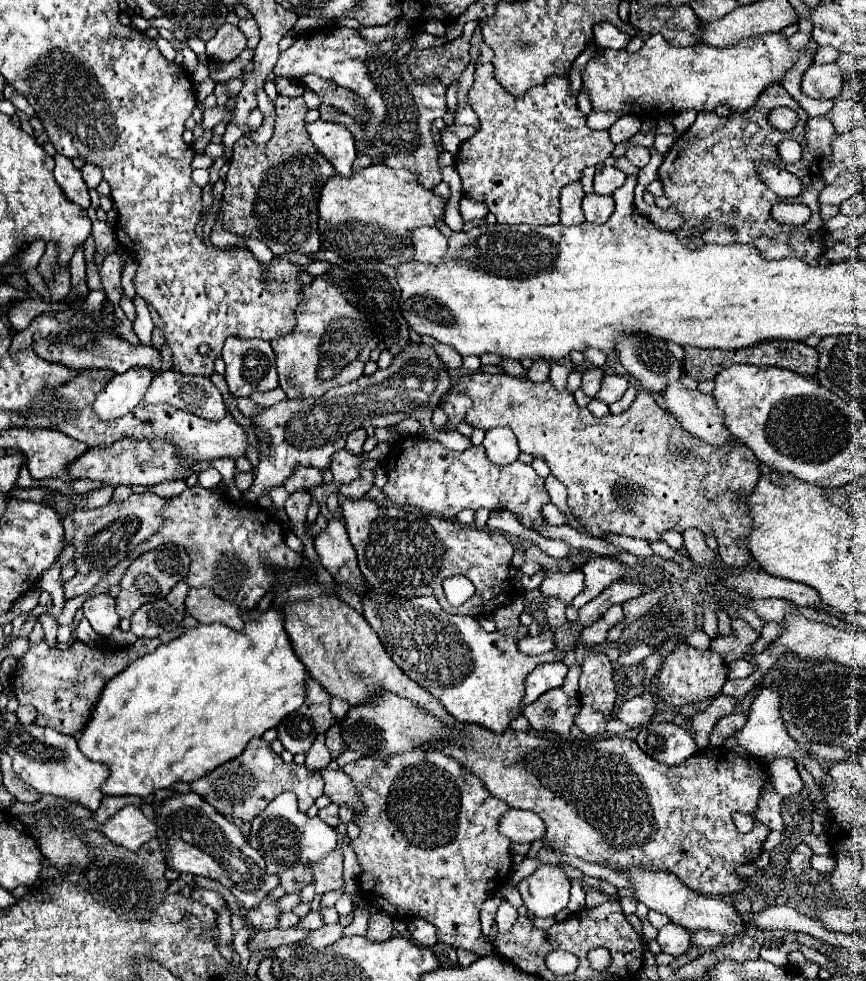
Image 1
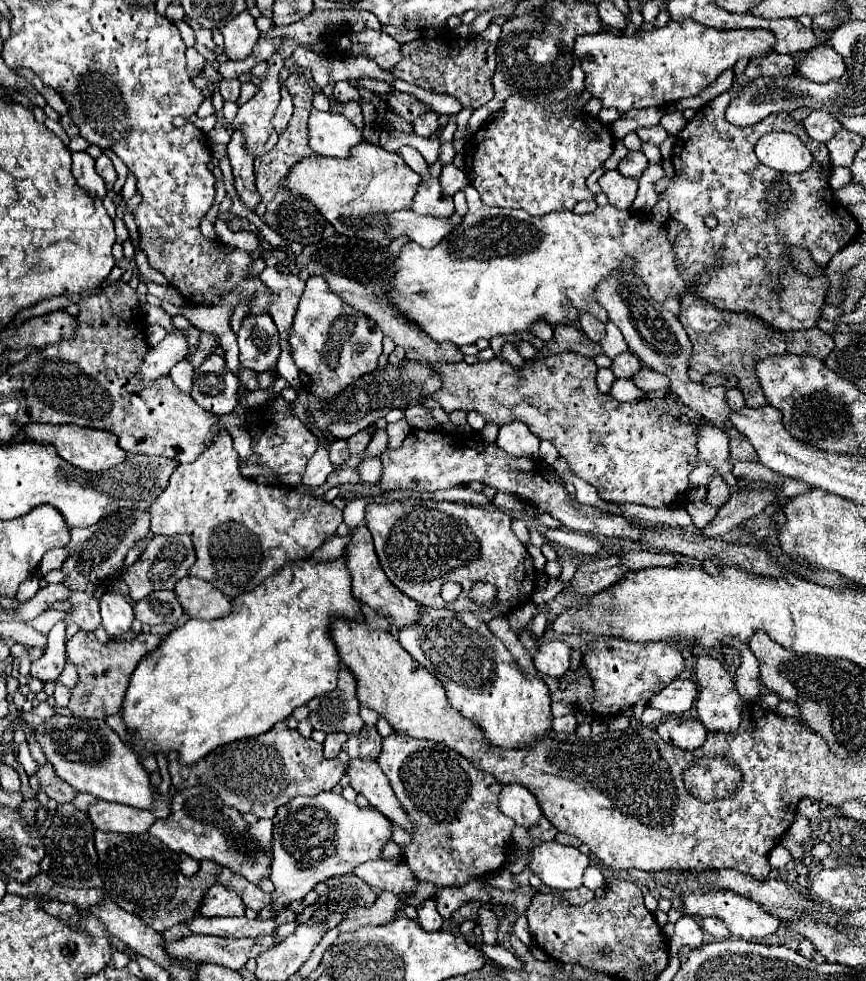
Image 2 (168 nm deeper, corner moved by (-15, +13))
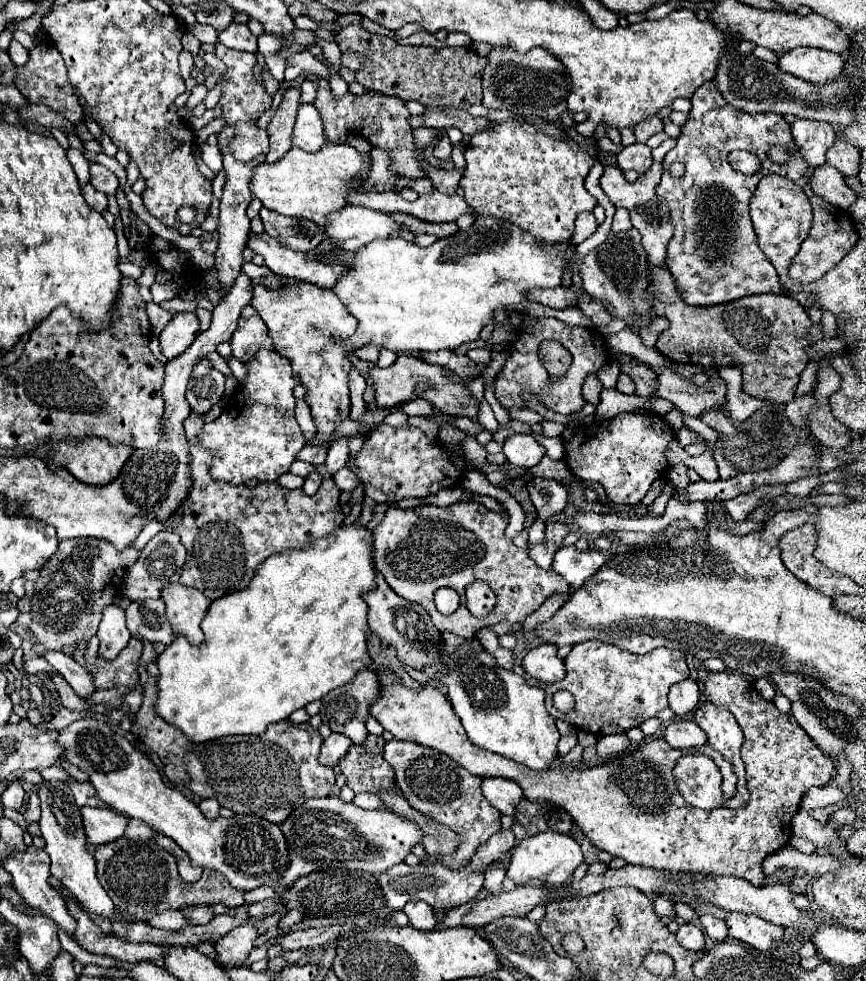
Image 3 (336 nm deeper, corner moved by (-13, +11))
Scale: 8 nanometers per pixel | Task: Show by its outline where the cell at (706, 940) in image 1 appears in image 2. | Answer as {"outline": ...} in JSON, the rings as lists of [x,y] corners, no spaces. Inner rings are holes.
{"outline":[[[706,917],[706,919],[702,919],[702,927],[714,939],[726,939],[726,937],[732,935],[728,931],[728,927],[724,925],[724,921],[720,921],[718,917]]]}

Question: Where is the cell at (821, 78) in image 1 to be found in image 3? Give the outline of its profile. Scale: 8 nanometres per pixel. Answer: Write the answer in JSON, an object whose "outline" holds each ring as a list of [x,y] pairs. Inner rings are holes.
{"outline":[[[798,47],[794,51],[782,53],[778,59],[778,69],[798,79],[810,81],[812,85],[824,85],[840,75],[844,61],[838,53],[824,49]]]}

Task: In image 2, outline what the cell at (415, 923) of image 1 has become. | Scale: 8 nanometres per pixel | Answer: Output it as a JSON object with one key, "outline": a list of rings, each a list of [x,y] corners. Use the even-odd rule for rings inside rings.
{"outline":[[[426,899],[422,905],[418,905],[416,911],[418,911],[418,923],[422,925],[422,929],[438,931],[442,927],[444,919],[442,919],[442,915],[436,909],[434,899]]]}

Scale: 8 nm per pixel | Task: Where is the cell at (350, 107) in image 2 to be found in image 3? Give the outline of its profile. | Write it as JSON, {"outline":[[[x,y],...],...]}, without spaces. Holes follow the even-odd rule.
{"outline":[[[307,49],[302,52],[304,53],[297,53],[289,57],[286,63],[284,79],[291,81],[299,77],[301,72],[307,72],[324,77],[329,82],[330,75],[328,69],[314,58]]]}

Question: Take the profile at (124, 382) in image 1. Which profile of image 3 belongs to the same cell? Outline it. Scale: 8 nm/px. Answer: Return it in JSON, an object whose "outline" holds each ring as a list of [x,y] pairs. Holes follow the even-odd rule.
{"outline":[[[196,311],[176,313],[158,337],[162,353],[168,359],[174,359],[180,353],[184,353],[184,349],[190,347],[194,337],[198,335],[198,327],[200,327],[200,321]]]}

